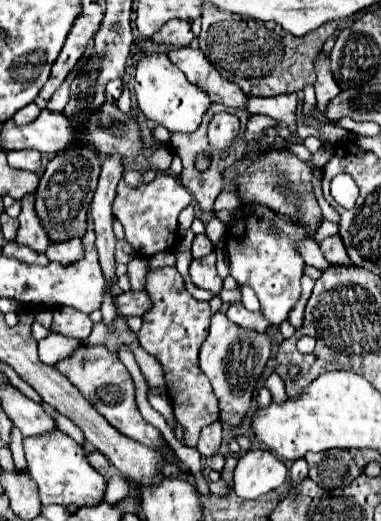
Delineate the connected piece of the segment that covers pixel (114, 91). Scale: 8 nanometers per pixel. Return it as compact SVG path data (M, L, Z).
M114 79L114 81L110 81L110 83L108 83L108 87L106 87L106 99L110 99L112 103L116 103L116 101L120 99L122 87L124 87L122 79Z

